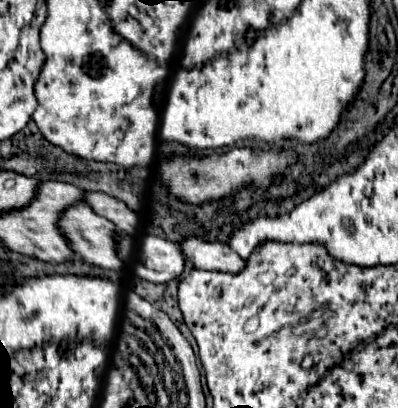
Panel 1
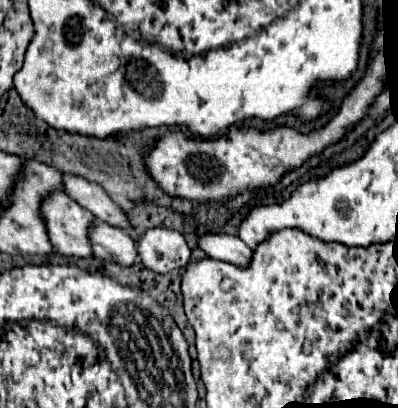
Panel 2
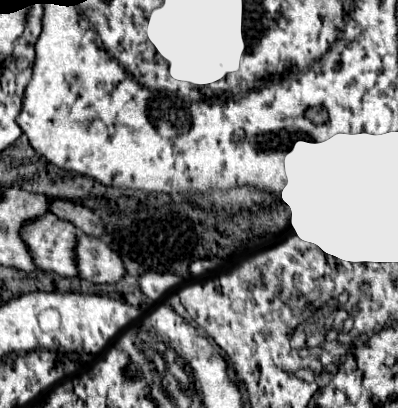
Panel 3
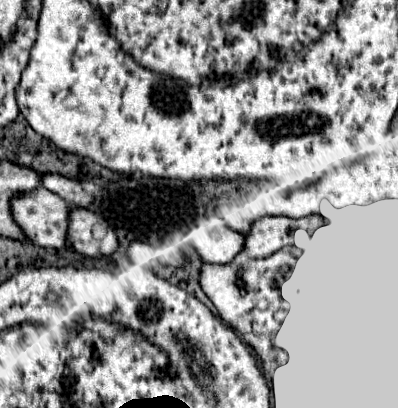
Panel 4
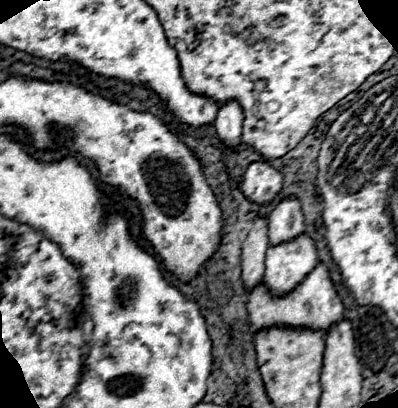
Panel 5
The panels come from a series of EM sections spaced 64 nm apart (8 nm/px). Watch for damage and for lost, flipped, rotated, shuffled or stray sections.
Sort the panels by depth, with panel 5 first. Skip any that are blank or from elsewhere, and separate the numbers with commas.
5, 2, 1, 3, 4

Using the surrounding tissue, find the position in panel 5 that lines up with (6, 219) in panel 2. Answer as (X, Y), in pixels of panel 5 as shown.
(313, 335)

